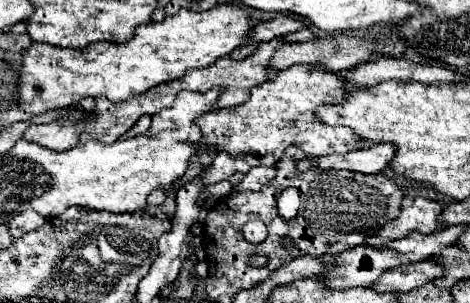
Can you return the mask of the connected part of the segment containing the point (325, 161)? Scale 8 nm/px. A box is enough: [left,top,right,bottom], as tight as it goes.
[299,144,397,174]

